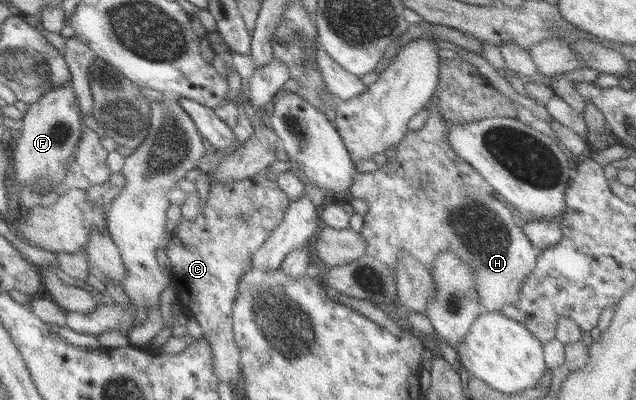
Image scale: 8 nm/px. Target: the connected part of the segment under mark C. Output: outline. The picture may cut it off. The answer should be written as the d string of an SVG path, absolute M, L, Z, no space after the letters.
M263 173L254 175L248 180L240 180L240 182L228 182L228 184L212 182L208 198L204 205L200 205L196 218L192 222L184 222L180 219L174 231L169 234L171 239L163 252L172 269L168 272L170 284L175 287L177 297L182 301L182 311L187 318L196 321L202 330L202 338L209 345L211 370L222 383L241 382L241 369L237 364L239 355L232 337L230 319L232 303L237 294L238 280L249 269L251 257L258 247L262 246L262 243L270 236L270 232L282 222L287 206L286 195L274 181L268 181Z

